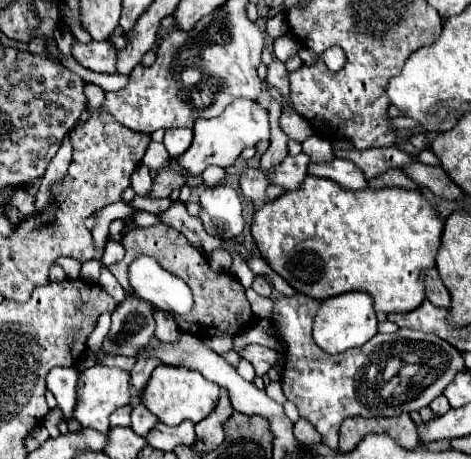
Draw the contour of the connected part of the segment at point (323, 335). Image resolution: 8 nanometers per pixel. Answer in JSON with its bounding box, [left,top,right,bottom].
[313,293,377,355]

